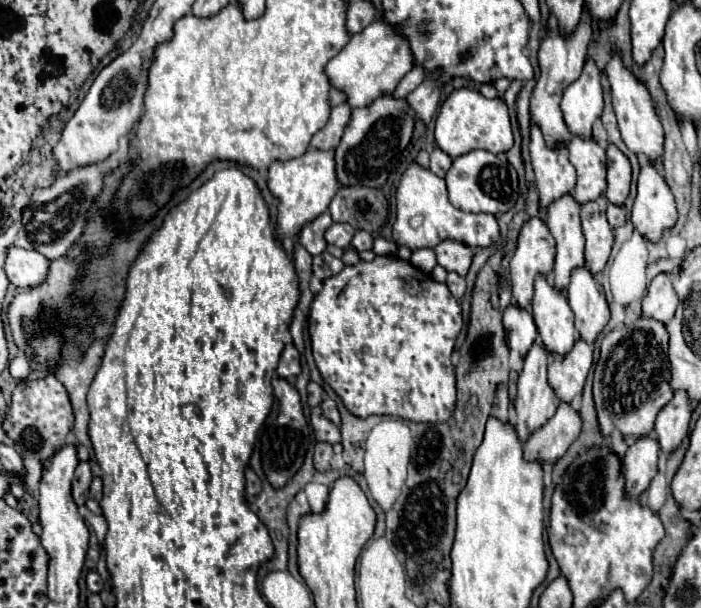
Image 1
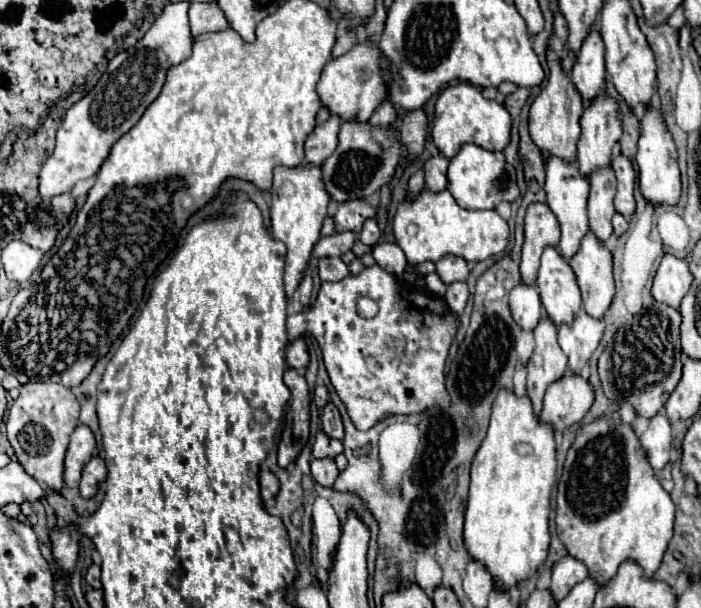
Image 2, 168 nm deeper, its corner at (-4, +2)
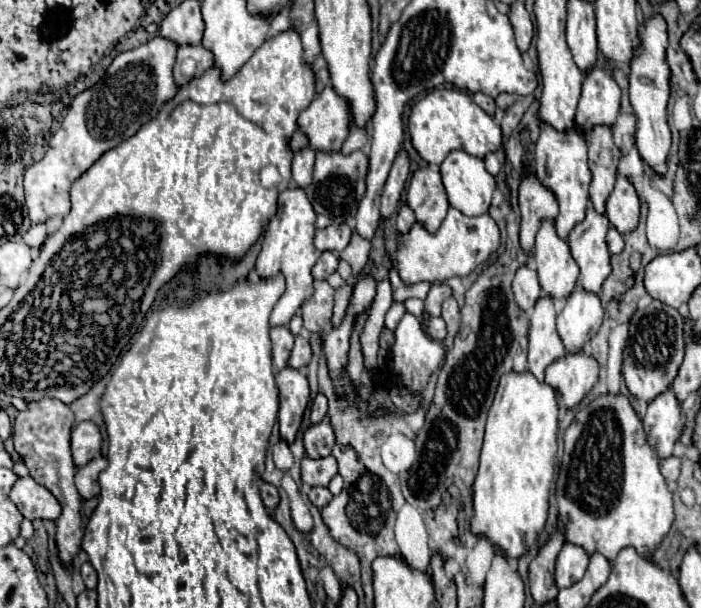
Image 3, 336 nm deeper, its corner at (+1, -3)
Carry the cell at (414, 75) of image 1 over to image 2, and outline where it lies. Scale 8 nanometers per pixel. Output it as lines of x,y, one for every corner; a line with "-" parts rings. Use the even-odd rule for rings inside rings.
385,102
373,112
373,116
369,118
369,126
385,126
391,122
391,118
395,118
395,110
391,110
391,106
387,106

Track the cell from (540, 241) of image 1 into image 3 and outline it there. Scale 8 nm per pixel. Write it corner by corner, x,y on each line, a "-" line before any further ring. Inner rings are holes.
526,177
520,183
520,245
524,253
534,251
534,237
538,233
538,227
542,225
542,219
554,221
558,217
558,205
554,195
534,177

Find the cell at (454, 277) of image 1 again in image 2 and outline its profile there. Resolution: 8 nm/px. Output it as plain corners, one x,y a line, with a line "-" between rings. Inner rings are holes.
453,282
451,286
447,286
447,292
443,296
447,308
453,314
463,314
467,298
469,298
469,292
467,292
467,284
465,282

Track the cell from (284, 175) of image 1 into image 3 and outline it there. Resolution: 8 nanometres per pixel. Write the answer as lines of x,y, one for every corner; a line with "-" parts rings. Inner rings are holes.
292,185
278,195
278,213
270,219
264,233
262,251
256,259
256,271
260,277
272,277
274,273
282,271
286,277
286,291
278,299
272,315
270,325
288,325
292,315
302,307
302,303
312,295
312,275
310,269
318,261
318,251
314,247
314,231
316,231
316,213
306,199
302,187

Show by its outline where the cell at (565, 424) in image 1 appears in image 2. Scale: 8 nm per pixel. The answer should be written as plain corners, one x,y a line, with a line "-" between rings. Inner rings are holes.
565,372
555,380
547,392
541,410
541,420
551,422
553,428
565,430
579,422
593,404
593,386
579,374

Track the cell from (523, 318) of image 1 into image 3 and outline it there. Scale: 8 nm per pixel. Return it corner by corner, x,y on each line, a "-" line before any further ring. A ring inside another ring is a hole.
522,265
516,271
514,283
512,283
512,291
514,291
514,301
518,303
518,307
526,313
530,313
534,309
534,303
540,299
542,289
538,283
538,275
532,267

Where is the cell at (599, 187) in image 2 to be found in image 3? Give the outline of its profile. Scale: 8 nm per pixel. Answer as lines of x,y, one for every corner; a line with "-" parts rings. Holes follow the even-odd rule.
610,127
592,129
588,139
588,163
592,171
590,201
594,205
594,211
598,211
600,215
604,215
606,199
614,189
618,159
620,151
612,141

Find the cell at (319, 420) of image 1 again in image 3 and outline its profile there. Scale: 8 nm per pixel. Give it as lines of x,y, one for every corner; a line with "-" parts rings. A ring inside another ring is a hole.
306,455
302,459
302,481
308,487
314,487
314,485
326,487
336,473
338,473
338,463
332,455
322,457
322,459
310,459

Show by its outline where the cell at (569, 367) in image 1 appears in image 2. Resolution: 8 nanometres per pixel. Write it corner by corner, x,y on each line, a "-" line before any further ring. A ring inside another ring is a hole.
581,310
571,324
559,326
559,346
569,358
569,370
575,370
575,374
581,372
599,346
603,330
605,320
591,318
585,310

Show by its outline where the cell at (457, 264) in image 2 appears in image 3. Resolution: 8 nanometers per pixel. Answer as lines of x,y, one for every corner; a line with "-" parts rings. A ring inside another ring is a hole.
432,283
430,285
430,293
426,297
426,305
424,309
430,315
440,315
440,305
444,299
448,299
452,295
452,289
446,283

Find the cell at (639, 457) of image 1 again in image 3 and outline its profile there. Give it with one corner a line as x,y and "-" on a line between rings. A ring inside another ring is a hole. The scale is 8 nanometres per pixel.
668,389
662,395
658,395
646,411
646,417
642,419
646,439
650,447
654,447
656,455
660,459
666,459
672,455
672,447
680,437
682,423
680,423
680,405
674,397
674,393

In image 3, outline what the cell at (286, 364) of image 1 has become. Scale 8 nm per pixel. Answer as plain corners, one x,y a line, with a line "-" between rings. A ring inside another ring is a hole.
298,335
296,341
294,341
294,349
292,349
292,353
290,353
288,365
294,367
294,369
306,367
308,361
310,361
310,357
312,357
312,351
310,351
310,343
308,343
308,339
304,339
304,337

